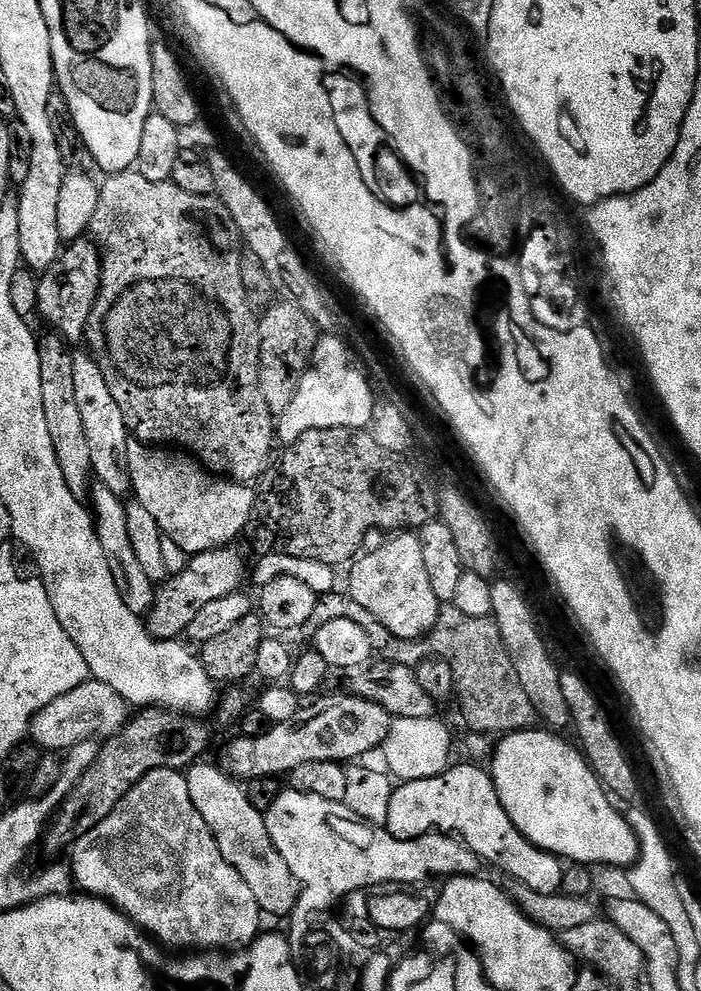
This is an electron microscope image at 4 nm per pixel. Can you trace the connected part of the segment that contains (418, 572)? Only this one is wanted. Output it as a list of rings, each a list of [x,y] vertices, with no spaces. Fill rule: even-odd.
[[[405,530],[391,538],[393,540],[378,545],[373,552],[365,551],[359,558],[352,560],[350,564],[352,573],[348,576],[347,591],[354,598],[354,602],[358,602],[358,606],[362,606],[362,610],[374,614],[374,618],[378,618],[378,622],[382,622],[382,626],[386,626],[386,630],[390,630],[390,634],[407,640],[419,640],[426,636],[436,624],[442,602],[436,597],[434,590],[430,590],[430,577],[426,575],[426,562],[422,562],[419,535]]]

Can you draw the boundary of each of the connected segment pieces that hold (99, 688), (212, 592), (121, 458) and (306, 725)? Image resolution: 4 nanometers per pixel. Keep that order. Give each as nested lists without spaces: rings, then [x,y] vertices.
[[[90,678],[82,686],[70,690],[70,694],[62,694],[62,698],[54,698],[54,702],[50,702],[32,717],[30,740],[41,750],[64,754],[67,748],[76,748],[79,744],[94,739],[95,736],[107,738],[115,732],[120,732],[129,719],[128,703],[101,680]]]
[[[236,546],[195,553],[189,559],[188,566],[163,581],[162,587],[157,591],[156,601],[152,603],[152,608],[146,614],[148,633],[156,640],[175,640],[183,637],[187,633],[190,622],[194,622],[198,610],[202,610],[206,602],[241,591],[240,583],[243,580],[246,580],[244,556]]]
[[[81,350],[80,353],[76,352],[73,355],[72,369],[75,387],[74,400],[89,445],[92,475],[115,496],[127,497],[132,492],[132,479],[126,462],[126,446],[130,439],[130,430],[125,422],[125,416],[122,414],[121,407],[114,402],[113,395],[106,386],[105,376],[91,353],[84,350]]]
[[[351,694],[344,696],[324,696],[321,695],[317,704],[312,704],[301,711],[299,717],[290,722],[272,724],[267,732],[260,736],[237,735],[236,740],[232,740],[224,748],[219,763],[229,776],[240,782],[247,782],[254,778],[263,776],[283,777],[292,772],[294,766],[302,766],[302,762],[356,762],[362,754],[368,750],[381,747],[384,739],[387,738],[388,731],[392,726],[394,717],[376,702],[366,702],[366,698],[358,698]]]

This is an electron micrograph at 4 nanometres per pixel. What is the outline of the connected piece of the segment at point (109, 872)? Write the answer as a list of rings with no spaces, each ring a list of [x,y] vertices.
[[[159,768],[143,776],[110,815],[76,839],[70,855],[72,879],[81,893],[107,900],[149,937],[180,948],[176,950],[235,950],[261,935],[262,913],[254,893],[242,882],[238,870],[222,858],[210,826],[206,826],[206,818],[190,802],[188,778],[183,771]]]

